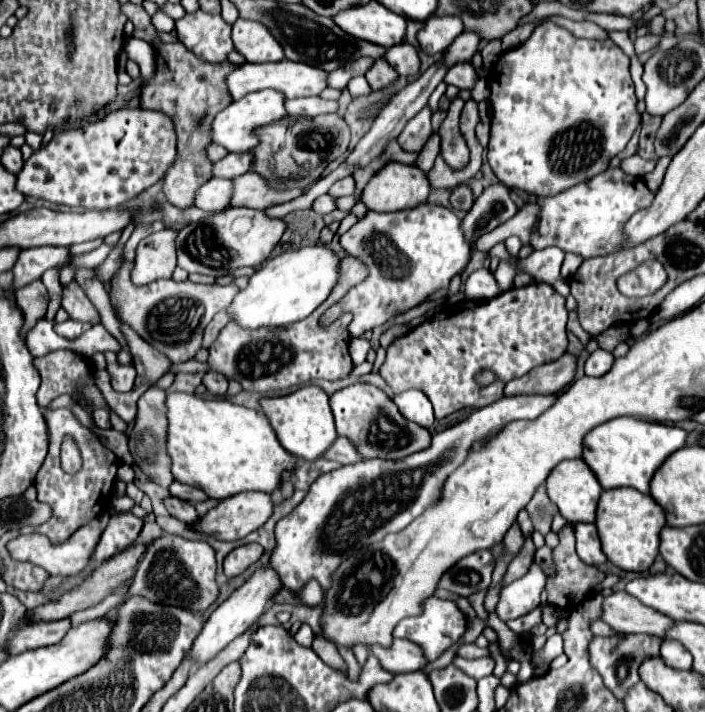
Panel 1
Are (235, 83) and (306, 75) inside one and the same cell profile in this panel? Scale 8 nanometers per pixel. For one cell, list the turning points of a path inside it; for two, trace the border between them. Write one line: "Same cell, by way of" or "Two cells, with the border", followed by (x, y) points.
Same cell, by way of (270, 79)

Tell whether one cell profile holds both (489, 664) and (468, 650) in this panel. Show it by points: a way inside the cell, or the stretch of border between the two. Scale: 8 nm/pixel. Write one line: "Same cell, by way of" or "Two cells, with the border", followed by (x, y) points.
Two cells, with the border (458, 655), (461, 658), (466, 659), (490, 657)

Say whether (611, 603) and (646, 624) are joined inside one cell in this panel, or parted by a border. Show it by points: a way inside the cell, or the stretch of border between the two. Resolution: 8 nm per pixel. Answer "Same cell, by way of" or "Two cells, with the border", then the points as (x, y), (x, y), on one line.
Same cell, by way of (628, 612)

